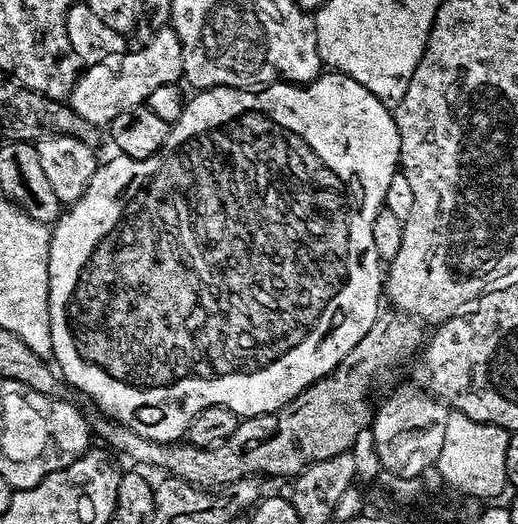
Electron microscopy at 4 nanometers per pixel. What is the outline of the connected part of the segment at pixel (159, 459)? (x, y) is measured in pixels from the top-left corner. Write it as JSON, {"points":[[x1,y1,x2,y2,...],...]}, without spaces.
{"points":[[400,311,385,312,378,312,375,323,371,323,371,331,367,331,367,335,363,335,351,351,347,351,332,373,303,390,285,408,244,418,235,435,219,447,204,449,188,443,143,439,143,435,131,431,131,427,104,415,98,416,97,422,92,422,92,432,96,436,98,433,114,449,114,454,122,453,153,469,165,469,161,471,168,476,190,481,198,487,220,487,232,481,244,481,246,477,257,477,261,473,269,477,296,478,307,467,354,448,352,445,356,443,357,436,370,428,375,414,375,405,369,402,373,388,388,373,395,372,416,349,418,352,424,346,427,329,418,318]]}

